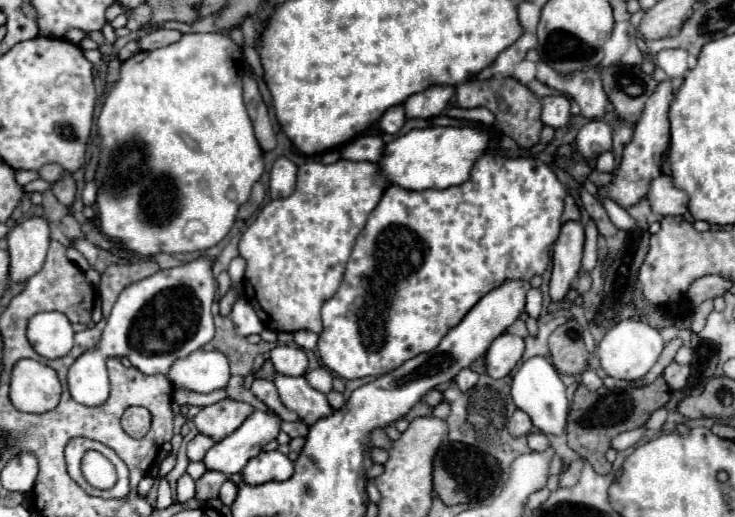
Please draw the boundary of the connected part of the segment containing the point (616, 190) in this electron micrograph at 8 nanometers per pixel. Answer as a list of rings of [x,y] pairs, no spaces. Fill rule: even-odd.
[[[670,80],[660,82],[654,92],[650,94],[644,112],[634,128],[634,136],[630,140],[630,144],[624,148],[622,154],[622,164],[616,172],[616,178],[610,186],[600,188],[600,196],[608,196],[614,202],[618,202],[620,206],[632,206],[636,204],[640,198],[646,196],[646,188],[650,186],[650,180],[654,180],[654,176],[660,176],[660,168],[656,164],[656,156],[662,154],[666,156],[666,144],[670,142],[670,122],[668,122],[668,106],[674,98],[674,86]]]

